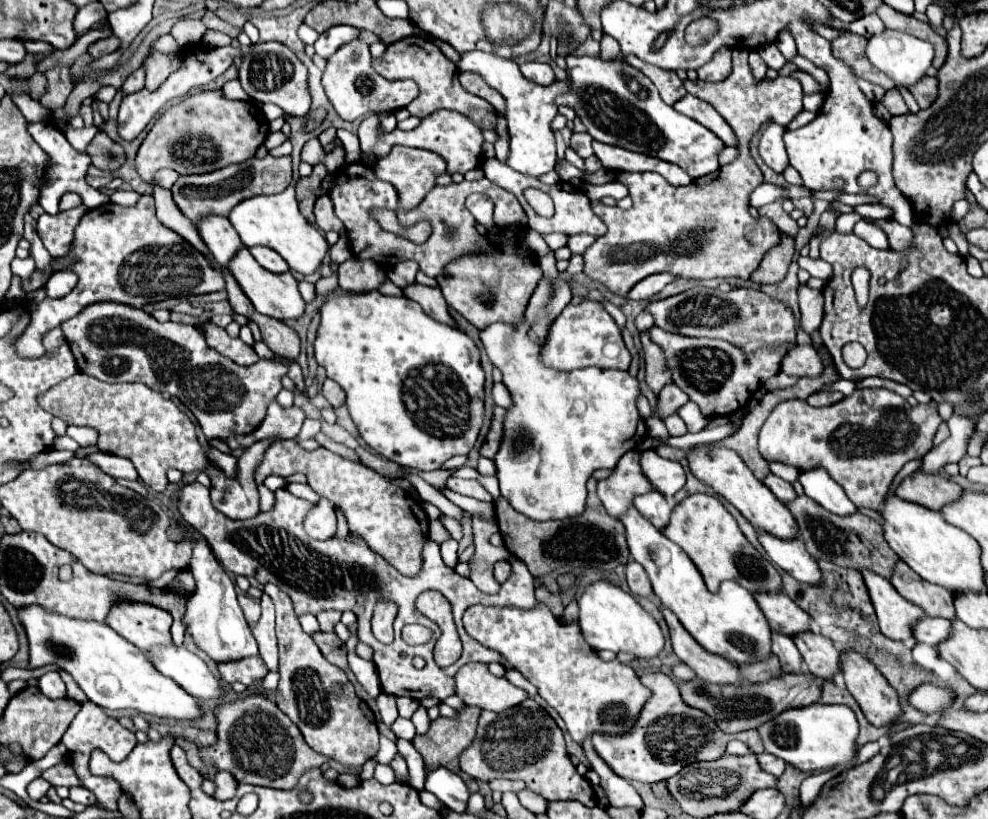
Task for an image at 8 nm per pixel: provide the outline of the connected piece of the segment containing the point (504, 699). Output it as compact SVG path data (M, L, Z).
M467 663L455 675L455 695L465 705L487 711L505 711L527 699L527 693L511 685L505 677L489 673L487 665Z

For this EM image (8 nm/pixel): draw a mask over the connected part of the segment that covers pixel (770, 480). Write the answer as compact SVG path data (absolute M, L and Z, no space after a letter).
M769 473L769 475L763 479L763 483L765 483L765 485L767 485L771 491L773 491L773 495L775 495L779 501L783 501L783 503L793 501L795 491L793 491L791 483L783 481L781 477L777 477L777 475L773 475L773 473Z

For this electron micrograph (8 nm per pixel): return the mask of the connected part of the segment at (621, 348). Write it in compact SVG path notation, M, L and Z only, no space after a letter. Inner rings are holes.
M585 299L579 305L567 305L563 313L553 321L541 357L545 365L559 371L573 371L591 365L603 369L627 371L631 363L631 355L621 339L621 331L615 319L605 311L605 307L599 301L589 301L589 299Z

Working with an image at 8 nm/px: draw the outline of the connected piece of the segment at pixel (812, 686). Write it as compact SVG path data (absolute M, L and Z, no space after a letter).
M793 673L785 677L785 681L767 681L765 685L715 685L695 677L691 681L679 683L679 693L683 703L701 709L717 723L723 733L739 733L777 717L777 713L785 709L817 703L821 699L821 685L811 673Z

